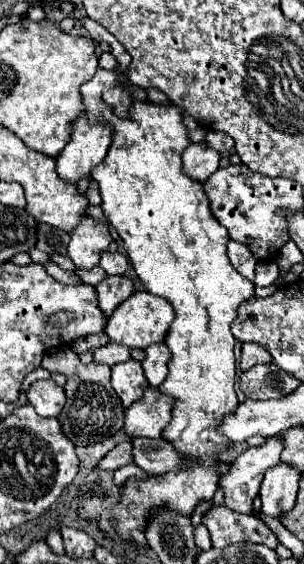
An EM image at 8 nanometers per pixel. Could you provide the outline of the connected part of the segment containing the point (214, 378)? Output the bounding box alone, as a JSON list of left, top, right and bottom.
[81,68,253,541]

